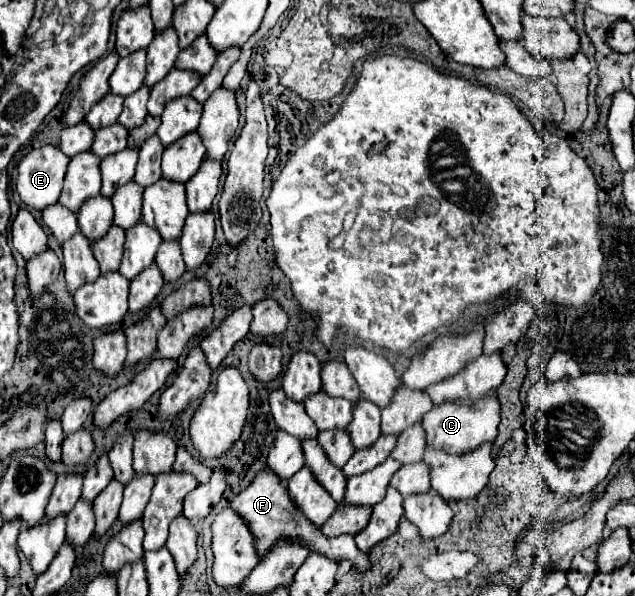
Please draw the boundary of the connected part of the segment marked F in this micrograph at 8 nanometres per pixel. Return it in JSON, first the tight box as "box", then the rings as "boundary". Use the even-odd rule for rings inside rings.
{"box":[230,467,370,571],"boundary":[[[264,467],[262,471],[258,471],[256,477],[252,479],[252,483],[246,489],[242,489],[230,505],[232,505],[232,509],[236,509],[236,513],[240,513],[244,517],[244,521],[248,523],[248,527],[256,535],[256,547],[262,557],[264,557],[264,553],[268,553],[268,549],[274,545],[276,539],[290,537],[290,539],[304,539],[310,551],[316,549],[336,561],[350,559],[352,565],[358,567],[360,571],[370,569],[368,555],[364,557],[364,553],[360,549],[356,549],[352,535],[338,535],[338,537],[324,535],[322,529],[318,529],[312,521],[308,521],[308,517],[304,517],[304,513],[300,513],[300,509],[290,499],[286,485],[282,485],[280,477],[270,467]]]}

